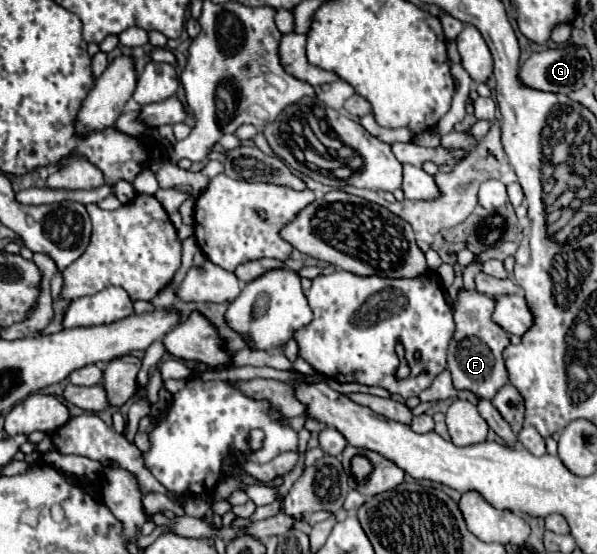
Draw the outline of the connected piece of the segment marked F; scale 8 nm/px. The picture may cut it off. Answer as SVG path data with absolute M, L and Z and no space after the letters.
M461 287L457 291L453 309L455 309L453 317L457 323L457 331L449 343L449 357L447 357L447 367L453 377L453 387L457 391L467 389L481 399L493 399L495 393L509 383L503 351L511 343L509 333L491 319L495 311L495 299L479 293L477 289Z

